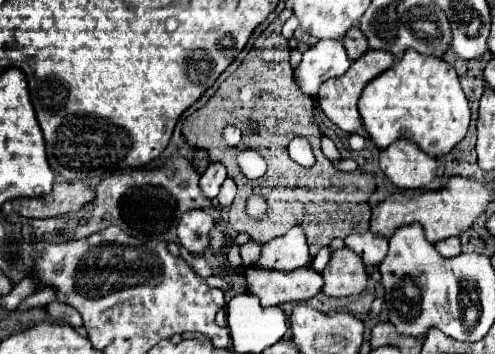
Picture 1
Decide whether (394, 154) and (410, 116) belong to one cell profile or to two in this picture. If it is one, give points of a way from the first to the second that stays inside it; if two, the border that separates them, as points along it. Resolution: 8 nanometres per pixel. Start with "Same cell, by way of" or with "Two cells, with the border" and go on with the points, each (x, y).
Two cells, with the border (379, 151), (386, 149), (399, 139), (408, 139), (413, 141), (417, 147), (420, 147), (421, 151), (424, 151), (429, 157), (438, 160)

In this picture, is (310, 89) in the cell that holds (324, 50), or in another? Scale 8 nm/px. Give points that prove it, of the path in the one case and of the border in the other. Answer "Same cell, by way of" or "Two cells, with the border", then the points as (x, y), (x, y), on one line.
Same cell, by way of (316, 69)

